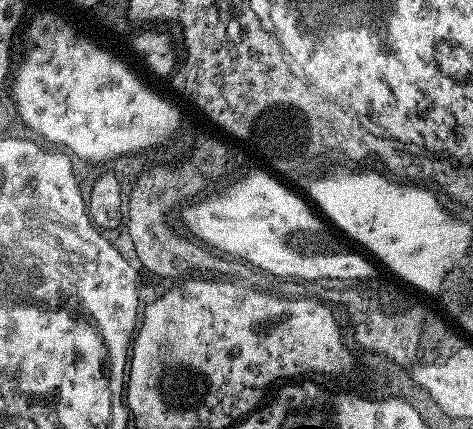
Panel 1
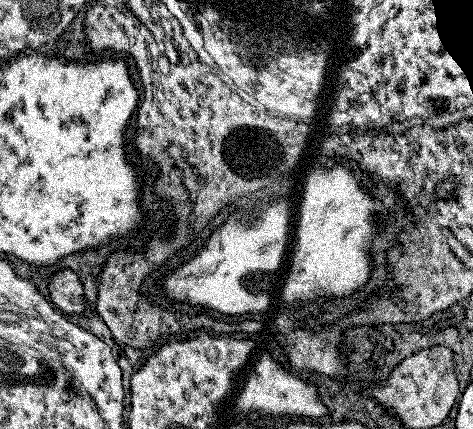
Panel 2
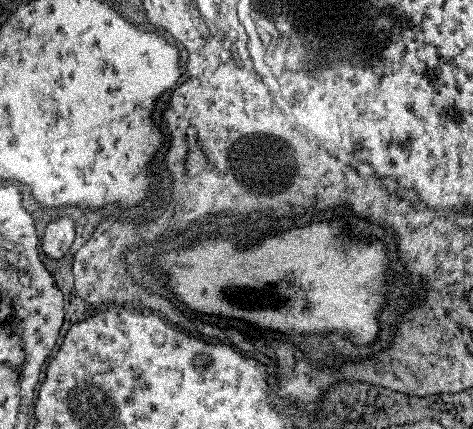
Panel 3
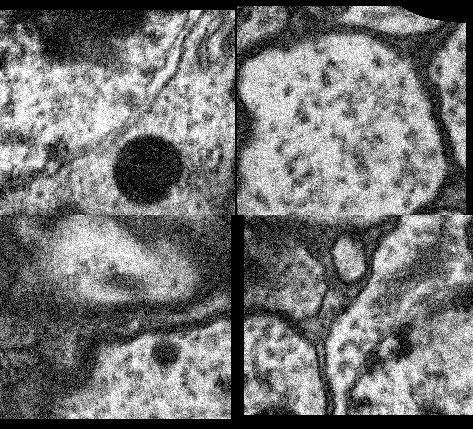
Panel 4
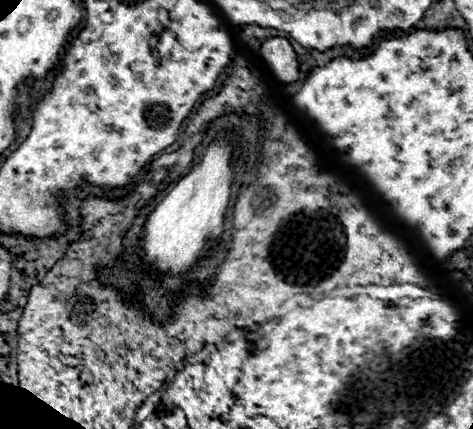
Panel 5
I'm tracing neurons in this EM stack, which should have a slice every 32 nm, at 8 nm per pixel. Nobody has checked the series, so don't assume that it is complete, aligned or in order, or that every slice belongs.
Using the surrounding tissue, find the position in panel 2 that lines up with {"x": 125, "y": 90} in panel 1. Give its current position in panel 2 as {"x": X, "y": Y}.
{"x": 59, "y": 197}

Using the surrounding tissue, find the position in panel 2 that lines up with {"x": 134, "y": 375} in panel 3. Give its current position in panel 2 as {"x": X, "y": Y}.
{"x": 205, "y": 400}

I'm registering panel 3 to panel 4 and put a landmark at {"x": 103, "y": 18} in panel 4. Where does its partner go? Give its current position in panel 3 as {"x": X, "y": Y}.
{"x": 329, "y": 20}

